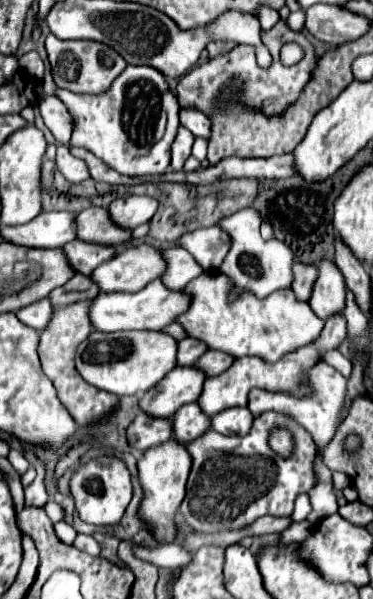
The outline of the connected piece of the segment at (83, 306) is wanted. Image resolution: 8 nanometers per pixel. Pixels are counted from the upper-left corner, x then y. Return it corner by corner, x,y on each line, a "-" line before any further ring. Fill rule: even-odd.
90,300
76,302
76,304
54,310
48,326
40,332
40,344
38,344
38,354
40,354
44,374
52,380
60,402
66,406
70,416
80,426
86,426
86,424
110,414
118,404
118,398
114,394
86,384
86,380
78,374
78,370
74,366
74,354
76,354
78,344
82,340
86,340
86,336
92,332
92,326
88,320
88,306
90,306

